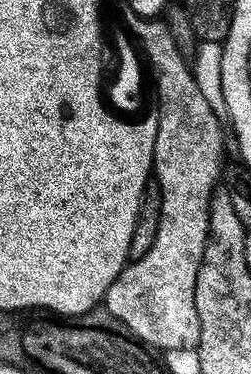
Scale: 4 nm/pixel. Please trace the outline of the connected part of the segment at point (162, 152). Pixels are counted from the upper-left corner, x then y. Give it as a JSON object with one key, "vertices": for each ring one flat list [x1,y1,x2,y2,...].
{"vertices":[[133,16,130,19,128,29,147,63,157,100,152,177,161,189,161,215,155,244,147,248,143,257,132,259,126,265,105,293,103,306,146,347,158,346,161,352,188,350,196,347,199,340,195,280,199,276,199,264,207,244,209,201,213,198,213,191,218,189,220,182,217,181,223,178,223,122,215,116,200,92,193,78,190,59,177,45,168,25,157,18]]}

